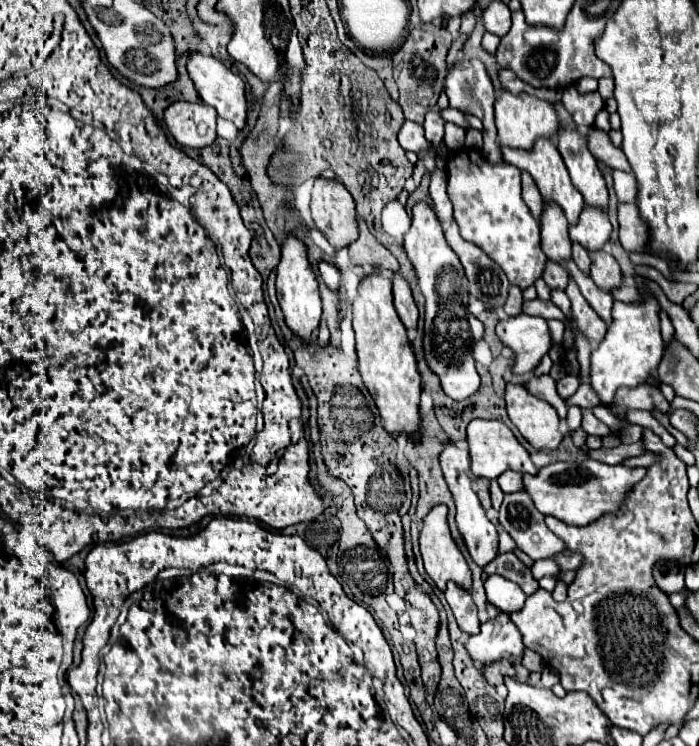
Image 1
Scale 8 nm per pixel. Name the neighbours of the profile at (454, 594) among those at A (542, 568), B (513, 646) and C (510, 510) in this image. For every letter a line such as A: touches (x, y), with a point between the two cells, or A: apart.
A: apart
B: touches (476, 633)
C: apart

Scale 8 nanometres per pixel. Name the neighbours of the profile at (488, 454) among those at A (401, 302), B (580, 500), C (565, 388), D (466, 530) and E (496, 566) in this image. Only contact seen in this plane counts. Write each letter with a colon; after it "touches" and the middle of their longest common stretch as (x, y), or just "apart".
A: apart
B: touches (530, 473)
C: apart
D: touches (469, 458)
E: apart

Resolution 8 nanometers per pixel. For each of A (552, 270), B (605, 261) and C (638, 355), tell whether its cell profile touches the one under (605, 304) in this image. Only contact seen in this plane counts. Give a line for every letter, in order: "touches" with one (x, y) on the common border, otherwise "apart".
A: touches (567, 270)
B: touches (597, 285)
C: touches (612, 314)

